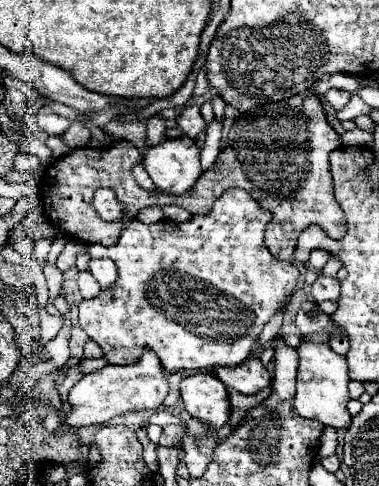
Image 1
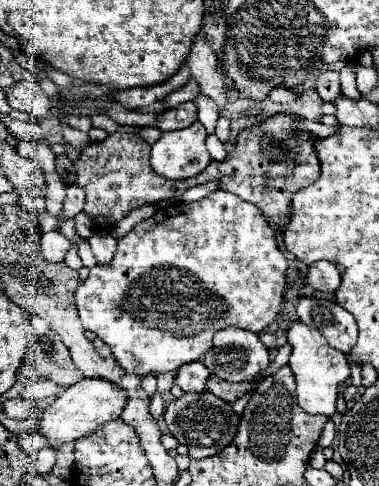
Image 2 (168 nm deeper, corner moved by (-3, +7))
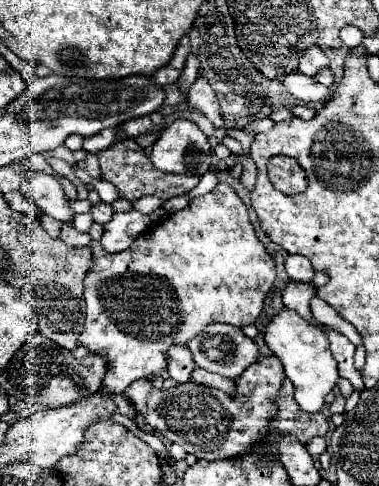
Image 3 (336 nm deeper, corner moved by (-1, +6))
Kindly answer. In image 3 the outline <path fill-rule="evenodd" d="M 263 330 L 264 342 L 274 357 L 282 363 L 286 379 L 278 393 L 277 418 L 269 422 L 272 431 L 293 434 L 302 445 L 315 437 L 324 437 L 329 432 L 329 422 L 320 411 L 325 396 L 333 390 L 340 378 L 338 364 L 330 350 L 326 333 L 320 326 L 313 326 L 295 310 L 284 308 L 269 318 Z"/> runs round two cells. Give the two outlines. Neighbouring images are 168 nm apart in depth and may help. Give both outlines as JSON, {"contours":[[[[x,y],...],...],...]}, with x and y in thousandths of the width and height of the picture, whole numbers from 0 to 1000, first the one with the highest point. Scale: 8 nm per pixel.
{"contours":[[[[749,634],[710,654],[694,679],[697,704],[723,735],[744,747],[755,778],[776,792],[773,813],[786,835],[805,848],[847,848],[858,815],[879,802],[897,778],[892,749],[871,720],[860,685],[844,671],[826,671],[778,638]]],[[[763,778],[749,782],[734,809],[731,860],[710,868],[718,887],[773,893],[797,916],[831,899],[855,899],[868,889],[868,868],[850,848],[805,848],[778,827],[776,792]]]]}

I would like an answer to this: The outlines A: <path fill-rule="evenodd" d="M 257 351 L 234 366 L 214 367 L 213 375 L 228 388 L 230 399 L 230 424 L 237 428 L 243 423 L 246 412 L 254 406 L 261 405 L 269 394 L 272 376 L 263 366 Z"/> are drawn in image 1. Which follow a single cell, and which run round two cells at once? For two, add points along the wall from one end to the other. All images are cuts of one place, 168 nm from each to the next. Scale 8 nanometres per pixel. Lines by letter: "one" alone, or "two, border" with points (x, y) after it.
A: two, border (269, 387), (264, 387), (254, 393), (241, 393), (231, 388), (228, 389)

